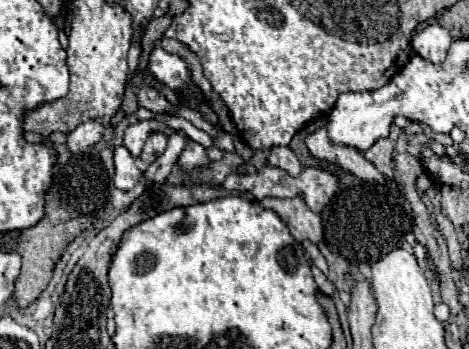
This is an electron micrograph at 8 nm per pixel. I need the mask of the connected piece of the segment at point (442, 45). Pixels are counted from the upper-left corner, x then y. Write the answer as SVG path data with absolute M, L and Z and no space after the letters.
M431 24L425 30L421 30L419 34L415 34L413 48L423 60L429 60L433 64L441 64L447 56L451 42L453 42L453 38L451 38L449 30L445 30L439 24Z

